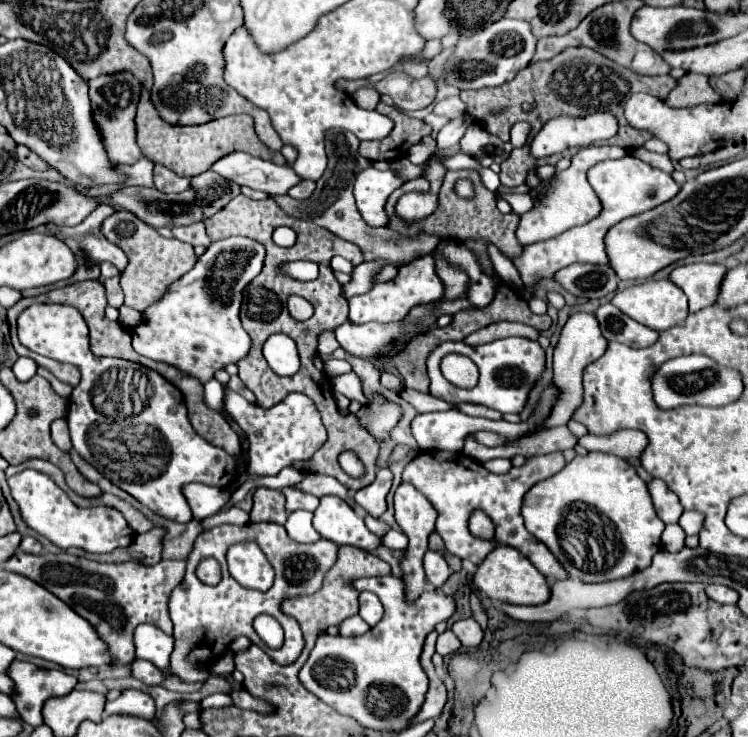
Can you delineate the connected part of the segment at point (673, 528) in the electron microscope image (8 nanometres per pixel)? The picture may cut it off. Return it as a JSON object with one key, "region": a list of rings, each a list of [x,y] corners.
{"region":[[[668,524],[662,532],[662,544],[668,552],[680,552],[684,548],[684,530],[680,528],[680,524]]]}

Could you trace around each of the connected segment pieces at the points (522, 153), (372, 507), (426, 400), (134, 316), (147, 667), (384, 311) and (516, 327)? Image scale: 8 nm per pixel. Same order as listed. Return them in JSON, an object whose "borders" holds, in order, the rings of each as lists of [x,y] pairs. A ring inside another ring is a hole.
{"borders":[[[[524,146],[524,148],[514,148],[508,156],[506,162],[500,164],[500,182],[504,186],[520,186],[524,184],[526,180],[526,172],[532,168],[532,166],[540,166],[540,164],[546,164],[548,158],[544,158],[544,162],[536,162],[536,158],[532,158],[530,154],[530,148]]],[[[382,468],[376,472],[376,480],[370,486],[366,486],[354,494],[354,500],[370,516],[378,518],[380,514],[386,512],[386,494],[388,494],[390,486],[392,486],[392,472],[390,472],[390,468]]],[[[402,390],[400,396],[410,402],[418,412],[434,412],[434,410],[454,410],[456,404],[452,402],[446,402],[446,400],[440,400],[432,394],[422,394],[422,392],[416,392],[416,390]]],[[[120,306],[120,308],[118,308],[118,312],[120,312],[118,322],[120,322],[124,328],[132,330],[132,326],[140,324],[140,312],[136,312],[136,310],[128,308],[128,306]]],[[[136,658],[136,660],[132,662],[130,670],[132,670],[132,676],[134,676],[134,678],[138,678],[140,682],[144,682],[144,684],[148,684],[148,686],[160,684],[160,682],[166,678],[166,676],[160,674],[160,670],[158,670],[154,664],[148,664],[146,660],[140,660],[140,658]]],[[[432,256],[416,258],[414,262],[402,266],[392,280],[376,284],[370,292],[366,292],[362,296],[348,298],[348,306],[350,306],[348,320],[357,325],[372,321],[380,323],[396,322],[396,320],[402,320],[414,306],[438,300],[442,296],[442,292],[444,292],[444,288],[440,284],[440,278],[436,276]]],[[[494,322],[490,326],[484,326],[478,332],[470,334],[468,338],[464,338],[464,342],[470,344],[470,346],[478,346],[478,344],[488,344],[488,342],[508,338],[508,336],[522,336],[522,338],[538,340],[540,332],[532,326],[518,324],[518,322]]]]}

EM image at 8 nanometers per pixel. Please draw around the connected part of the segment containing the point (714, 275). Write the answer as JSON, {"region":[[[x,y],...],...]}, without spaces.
{"region":[[[696,262],[696,264],[686,264],[676,268],[670,274],[670,278],[688,296],[690,314],[692,314],[716,302],[726,272],[728,272],[728,266],[724,264]]]}

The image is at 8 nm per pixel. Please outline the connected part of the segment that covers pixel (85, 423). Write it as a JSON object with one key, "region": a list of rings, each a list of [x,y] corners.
{"region":[[[76,340],[72,348],[84,348],[84,352],[72,352],[72,356],[68,356],[68,360],[76,360],[76,368],[82,374],[82,382],[68,398],[66,416],[76,452],[112,484],[118,484],[154,512],[176,522],[190,522],[190,508],[184,504],[182,494],[184,484],[200,482],[210,486],[228,486],[236,476],[236,460],[196,434],[188,420],[180,390],[166,382],[158,372],[122,358],[96,358],[90,352],[88,340]]]}

